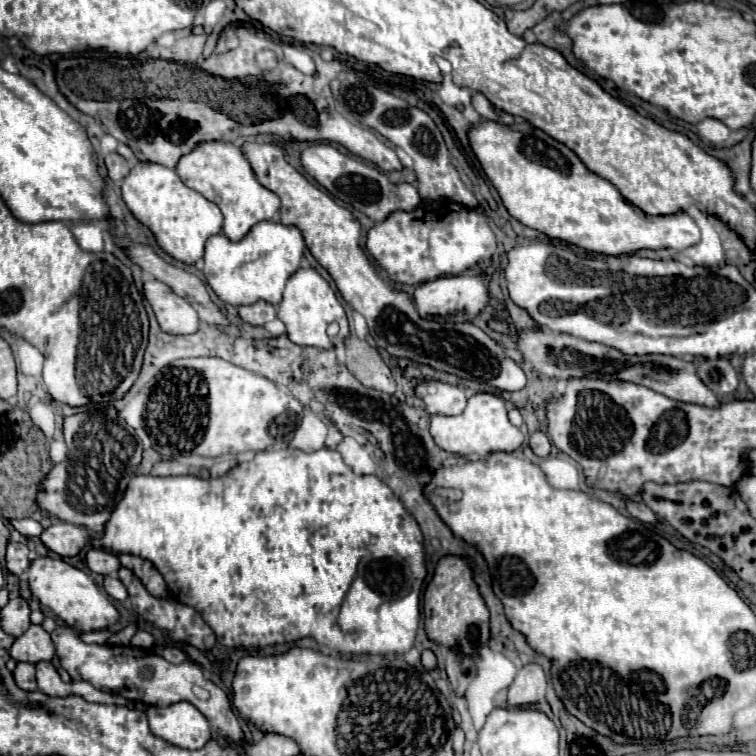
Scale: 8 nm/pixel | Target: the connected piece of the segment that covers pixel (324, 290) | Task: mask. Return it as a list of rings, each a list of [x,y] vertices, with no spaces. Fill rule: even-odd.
[[[298,269],[286,283],[284,299],[278,305],[278,319],[286,325],[288,339],[296,345],[310,345],[316,349],[332,349],[338,341],[344,341],[348,337],[348,319],[338,303],[334,291],[330,285],[314,271],[314,269]],[[336,323],[338,335],[332,339],[328,335],[328,327]]]

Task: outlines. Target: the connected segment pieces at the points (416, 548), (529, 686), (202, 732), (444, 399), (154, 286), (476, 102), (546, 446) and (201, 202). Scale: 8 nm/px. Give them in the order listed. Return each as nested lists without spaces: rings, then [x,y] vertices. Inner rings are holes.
[[[270,449],[260,451],[252,461],[238,463],[224,477],[218,479],[198,479],[192,475],[184,477],[154,477],[154,475],[134,475],[128,489],[104,529],[96,539],[94,547],[106,549],[114,555],[128,553],[148,559],[166,579],[170,597],[182,605],[194,607],[204,621],[212,627],[218,643],[224,647],[268,647],[294,643],[302,637],[314,637],[320,645],[326,645],[338,653],[372,653],[372,655],[396,655],[408,653],[414,645],[414,637],[420,623],[420,591],[426,577],[424,567],[424,547],[422,533],[414,517],[404,509],[400,499],[384,485],[376,475],[356,475],[348,465],[344,465],[342,455],[334,449],[320,449],[314,453],[304,453],[298,449]]]
[[[524,665],[508,689],[508,707],[524,707],[540,701],[546,693],[546,677],[540,665]]]
[[[188,701],[168,707],[148,707],[146,715],[152,735],[176,747],[202,749],[212,737],[206,717]]]
[[[422,381],[414,387],[414,393],[424,401],[430,415],[458,415],[464,411],[468,401],[460,387],[442,381]]]
[[[144,281],[144,295],[154,309],[160,327],[166,333],[184,335],[198,329],[198,313],[194,311],[194,307],[162,281]]]
[[[474,93],[472,95],[472,107],[484,117],[484,119],[490,119],[490,121],[496,121],[496,123],[506,123],[506,125],[512,125],[514,123],[514,117],[510,113],[504,113],[500,109],[496,109],[482,93]]]
[[[540,431],[532,433],[530,439],[528,439],[528,445],[530,445],[530,449],[532,449],[538,457],[548,457],[548,455],[552,453],[552,443],[550,443],[550,439],[546,437],[546,433],[540,433]]]
[[[138,163],[122,183],[122,199],[132,215],[148,227],[156,243],[176,261],[194,265],[204,255],[208,237],[222,231],[224,217],[220,209],[198,191],[186,187],[174,169],[156,163]]]

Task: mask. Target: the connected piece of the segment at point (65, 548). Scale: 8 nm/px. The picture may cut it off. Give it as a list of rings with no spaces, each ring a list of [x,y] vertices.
[[[58,523],[58,525],[50,525],[48,529],[44,529],[40,539],[50,551],[62,557],[74,557],[90,541],[90,533],[72,523]]]

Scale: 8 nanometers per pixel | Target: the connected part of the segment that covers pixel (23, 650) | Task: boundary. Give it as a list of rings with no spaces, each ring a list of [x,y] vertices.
[[[30,625],[30,629],[12,643],[8,653],[14,661],[50,661],[54,657],[54,643],[50,633],[46,633],[40,625]]]

